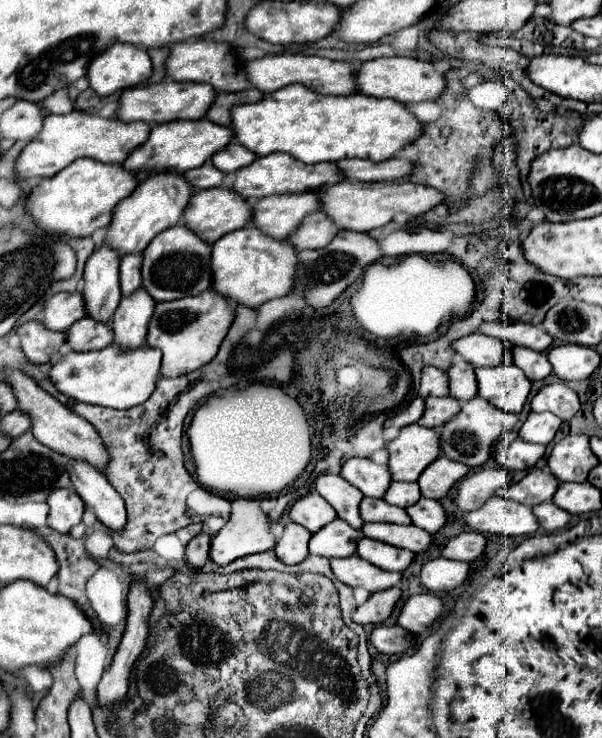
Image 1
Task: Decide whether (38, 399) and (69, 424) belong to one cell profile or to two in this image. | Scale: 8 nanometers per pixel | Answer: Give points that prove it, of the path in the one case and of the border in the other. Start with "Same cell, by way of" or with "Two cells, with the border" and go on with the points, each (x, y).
Same cell, by way of (55, 408)

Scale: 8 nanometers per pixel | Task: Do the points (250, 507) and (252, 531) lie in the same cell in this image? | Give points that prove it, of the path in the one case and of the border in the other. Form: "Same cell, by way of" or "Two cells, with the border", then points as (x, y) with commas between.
Same cell, by way of (250, 519)

